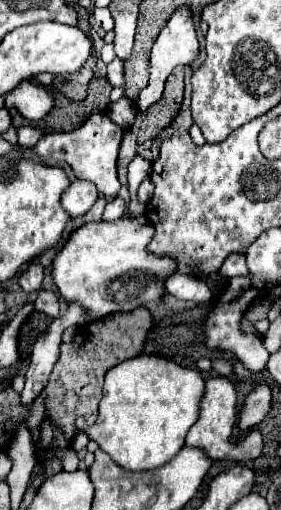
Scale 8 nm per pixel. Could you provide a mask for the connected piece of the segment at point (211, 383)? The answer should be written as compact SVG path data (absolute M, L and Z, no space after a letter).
M209 378L205 384L205 396L201 400L201 416L187 434L187 446L201 448L211 460L255 460L263 450L261 434L257 430L251 430L251 434L247 434L241 442L233 442L233 434L237 430L237 414L237 394L233 384L227 378Z

